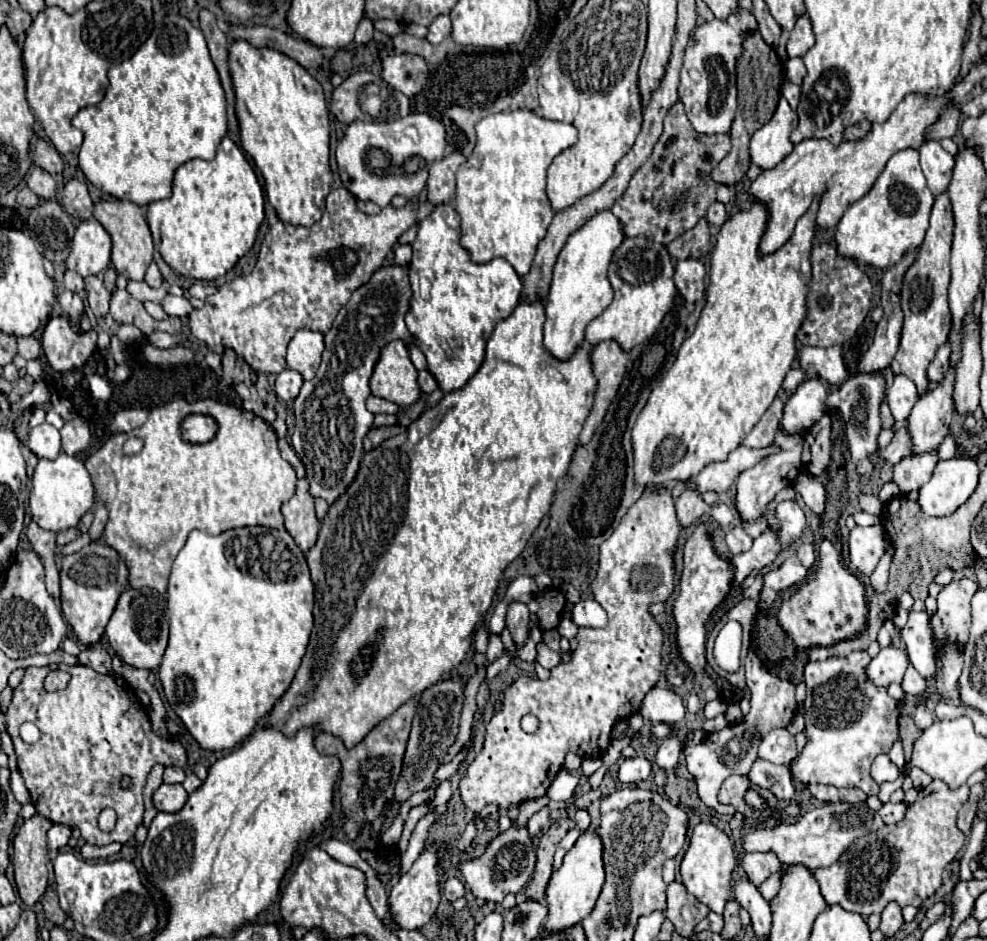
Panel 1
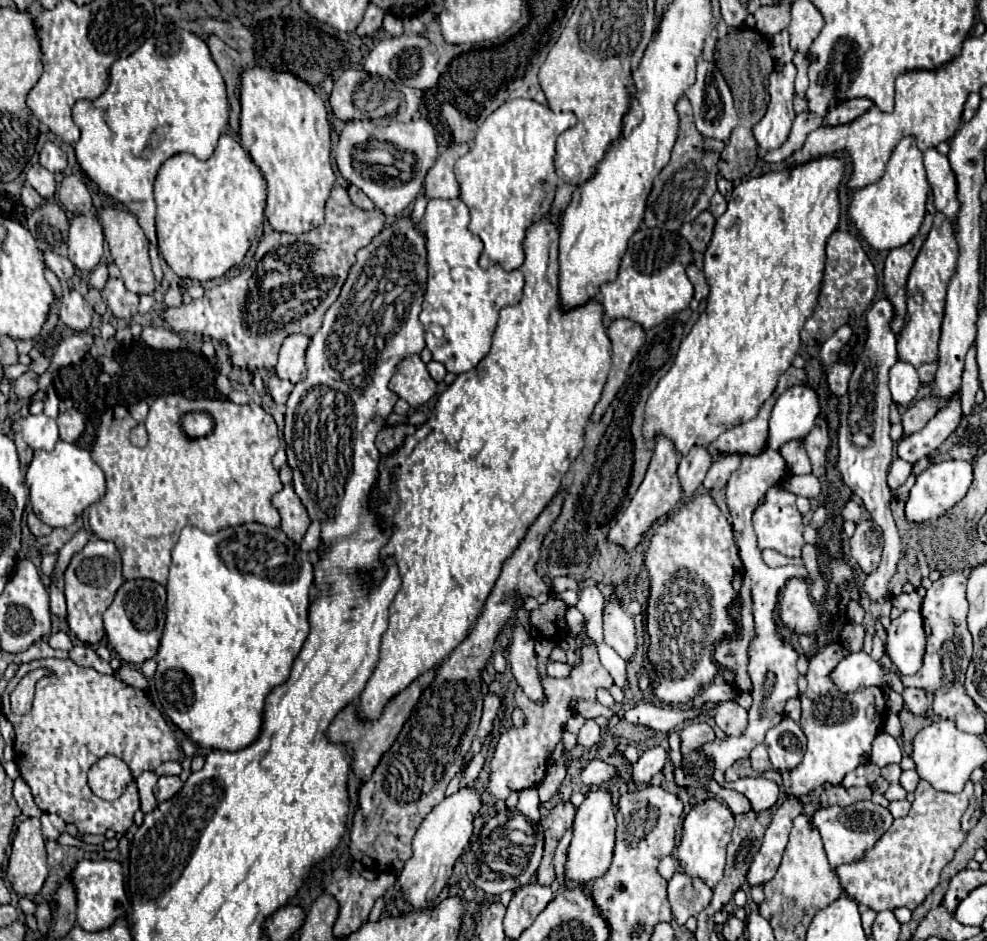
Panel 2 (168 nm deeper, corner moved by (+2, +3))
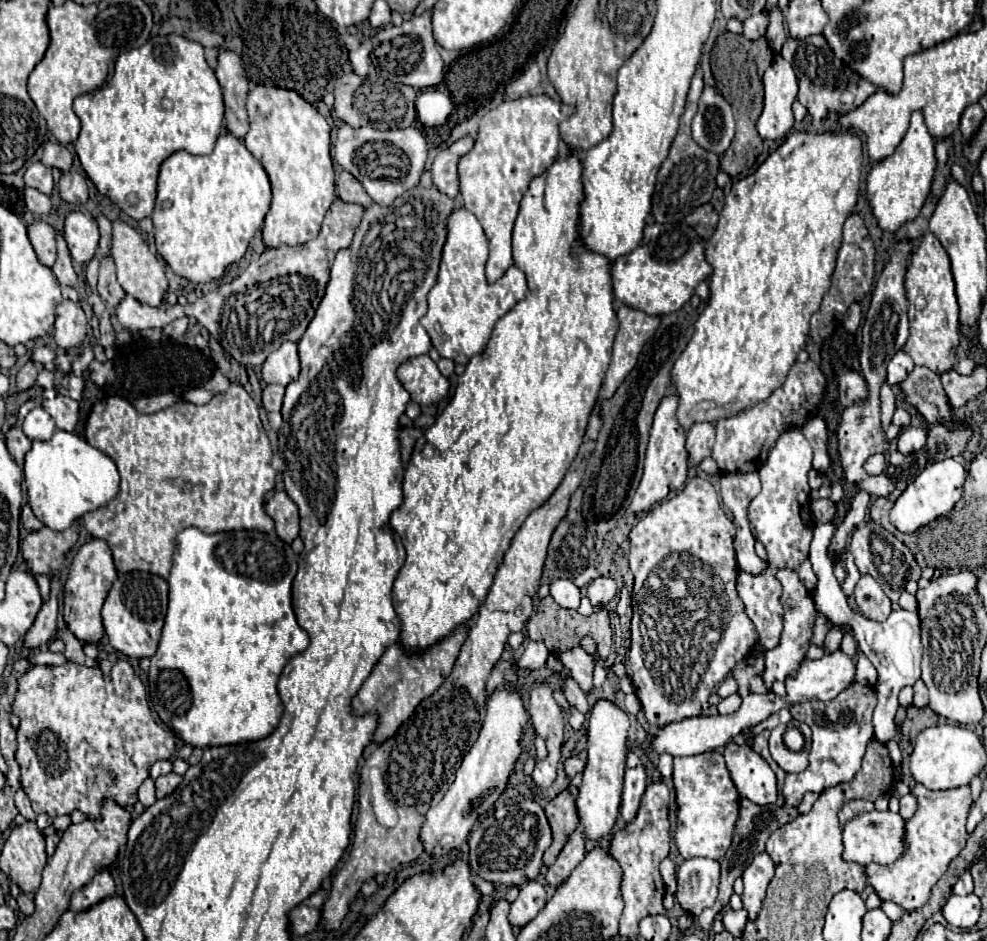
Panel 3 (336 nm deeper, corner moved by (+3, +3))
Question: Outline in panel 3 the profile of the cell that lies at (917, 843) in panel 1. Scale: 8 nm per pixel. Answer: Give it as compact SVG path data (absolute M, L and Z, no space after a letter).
M915 784L911 790L917 800L919 808L913 818L905 824L905 854L893 864L867 864L865 872L869 876L869 884L875 888L881 900L893 900L905 910L913 910L923 906L929 900L933 884L945 874L949 862L965 848L967 832L965 820L971 808L971 790L969 786L959 786L951 790L927 790L921 784Z

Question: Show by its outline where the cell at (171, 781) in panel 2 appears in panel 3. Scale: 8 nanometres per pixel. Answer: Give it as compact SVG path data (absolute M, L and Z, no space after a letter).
M175 772L165 774L165 776L159 776L159 778L155 780L157 798L165 798L165 796L169 796L169 794L179 786L179 782L181 782L181 776L175 774Z

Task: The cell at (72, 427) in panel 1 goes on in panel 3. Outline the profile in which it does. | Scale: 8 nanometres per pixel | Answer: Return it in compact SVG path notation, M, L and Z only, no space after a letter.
M55 396L53 400L43 400L43 408L51 414L57 428L73 432L79 420L79 404L69 396Z

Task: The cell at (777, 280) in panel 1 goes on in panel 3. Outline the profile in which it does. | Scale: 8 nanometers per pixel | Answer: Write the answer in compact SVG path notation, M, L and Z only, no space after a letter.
M841 130L841 132L793 132L785 138L785 142L769 154L769 158L749 176L733 182L731 192L725 198L725 208L721 212L719 224L713 232L713 236L707 240L705 246L705 256L707 262L713 266L711 274L711 294L709 294L709 304L703 310L703 314L695 322L695 332L693 338L689 340L687 348L679 356L673 368L673 388L679 396L679 408L677 408L677 420L679 424L687 430L695 422L715 422L727 416L733 416L745 408L755 406L757 402L763 402L775 388L779 388L785 378L789 368L795 364L797 354L805 348L805 340L809 334L809 318L819 310L819 304L825 296L825 292L831 286L831 274L835 270L835 260L837 260L837 248L841 246L841 230L847 220L847 216L853 212L857 204L857 194L859 194L859 178L861 178L861 164L863 164L863 142L855 132Z

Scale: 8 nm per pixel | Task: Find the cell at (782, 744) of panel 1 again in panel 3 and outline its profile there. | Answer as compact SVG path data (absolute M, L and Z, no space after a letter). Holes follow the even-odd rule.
M791 720L789 724L779 724L777 728L771 730L771 738L769 738L769 750L773 760L785 770L785 772L803 772L807 768L807 758L809 758L809 750L811 750L811 730L807 724L803 722L795 722ZM787 726L795 726L801 730L803 738L805 738L805 746L799 752L789 750L783 744L783 734L787 730Z

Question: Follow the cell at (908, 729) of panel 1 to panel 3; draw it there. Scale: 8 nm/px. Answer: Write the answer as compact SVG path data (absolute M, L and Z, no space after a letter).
M909 706L907 708L907 720L901 728L901 752L903 752L903 758L907 760L907 756L911 754L913 746L915 746L915 738L921 730L929 728L929 726L935 726L939 720L939 716L929 708L917 708L917 706Z

